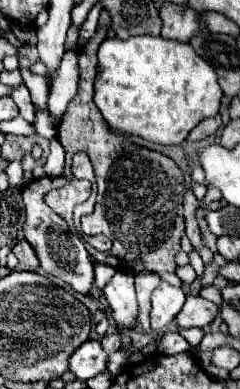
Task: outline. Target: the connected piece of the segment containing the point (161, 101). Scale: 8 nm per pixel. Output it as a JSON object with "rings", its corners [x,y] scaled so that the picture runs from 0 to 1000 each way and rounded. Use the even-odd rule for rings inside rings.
{"rings":[[[583,90],[550,100],[450,95],[408,126],[392,265],[450,321],[517,347],[600,352],[675,373],[750,373],[833,306],[917,280],[925,234],[883,172],[767,105]]]}

